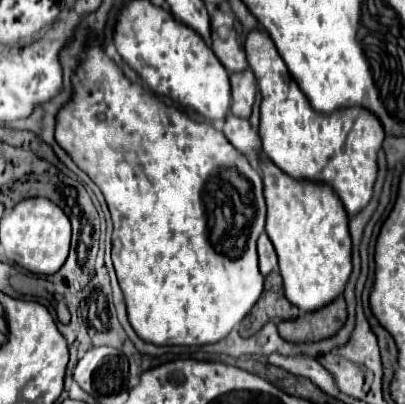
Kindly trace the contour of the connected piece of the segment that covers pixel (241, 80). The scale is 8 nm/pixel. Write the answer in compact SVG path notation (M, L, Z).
M251 69L243 73L231 73L231 113L241 119L249 119L255 103L255 75Z

